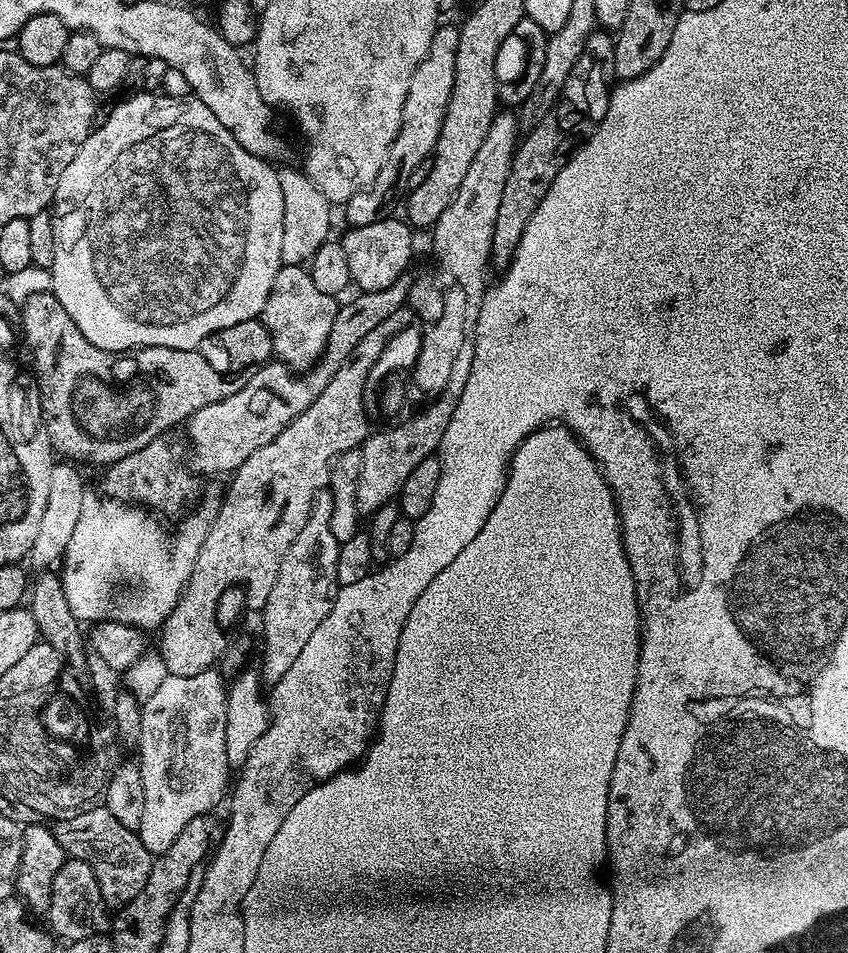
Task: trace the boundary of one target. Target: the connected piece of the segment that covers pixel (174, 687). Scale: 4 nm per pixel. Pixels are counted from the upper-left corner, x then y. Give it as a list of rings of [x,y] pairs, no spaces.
[[[209,670],[202,674],[190,674],[189,676],[174,676],[169,674],[162,682],[162,686],[158,686],[158,690],[154,690],[154,694],[150,694],[148,700],[143,701],[140,709],[140,717],[142,718],[142,734],[140,735],[140,746],[138,749],[138,763],[140,773],[142,774],[142,791],[146,793],[146,807],[142,809],[142,822],[138,829],[140,841],[146,846],[146,850],[153,854],[159,854],[170,850],[174,838],[178,838],[178,834],[182,834],[182,829],[194,822],[194,818],[199,816],[207,817],[208,811],[219,802],[225,799],[226,793],[230,788],[230,769],[228,767],[228,759],[226,758],[226,702],[228,701],[228,693],[226,691],[225,679],[221,673],[216,670]]]

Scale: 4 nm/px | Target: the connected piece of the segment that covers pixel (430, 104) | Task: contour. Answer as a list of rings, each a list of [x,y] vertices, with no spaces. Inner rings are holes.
[[[441,23],[437,27],[434,38],[430,38],[430,50],[426,50],[426,58],[418,62],[418,70],[414,70],[414,78],[410,78],[410,90],[406,94],[406,106],[402,106],[402,126],[386,154],[386,162],[382,162],[382,170],[358,194],[354,194],[342,205],[342,212],[349,221],[349,225],[369,224],[379,220],[389,219],[393,215],[392,207],[396,204],[396,191],[400,188],[400,160],[424,160],[427,161],[436,151],[438,134],[442,134],[442,122],[446,118],[446,106],[450,106],[450,94],[454,90],[454,58],[458,58],[458,38],[460,29],[454,23]]]

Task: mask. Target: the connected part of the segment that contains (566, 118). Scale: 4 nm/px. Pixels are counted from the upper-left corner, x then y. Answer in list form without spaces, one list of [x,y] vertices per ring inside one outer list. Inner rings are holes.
[[[607,31],[592,32],[586,42],[586,50],[578,58],[570,78],[566,78],[560,91],[561,97],[550,110],[550,114],[546,114],[546,118],[542,118],[536,128],[527,129],[526,135],[517,143],[510,174],[506,178],[506,187],[502,190],[502,203],[498,205],[498,222],[494,226],[490,261],[493,269],[504,270],[512,263],[512,256],[518,250],[518,242],[522,242],[526,222],[534,218],[534,210],[538,210],[538,202],[546,198],[550,182],[558,178],[558,170],[566,166],[577,147],[592,135],[594,116],[592,120],[588,83],[603,64],[604,67],[611,65],[615,45],[615,39]]]

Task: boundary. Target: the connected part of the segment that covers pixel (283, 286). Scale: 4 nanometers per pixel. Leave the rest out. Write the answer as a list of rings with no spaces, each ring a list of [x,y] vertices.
[[[298,264],[280,267],[262,313],[272,339],[275,359],[293,370],[311,368],[323,354],[326,338],[330,338],[330,326],[336,317],[337,307],[337,297],[322,294],[322,290],[314,286],[314,278],[307,267]]]

